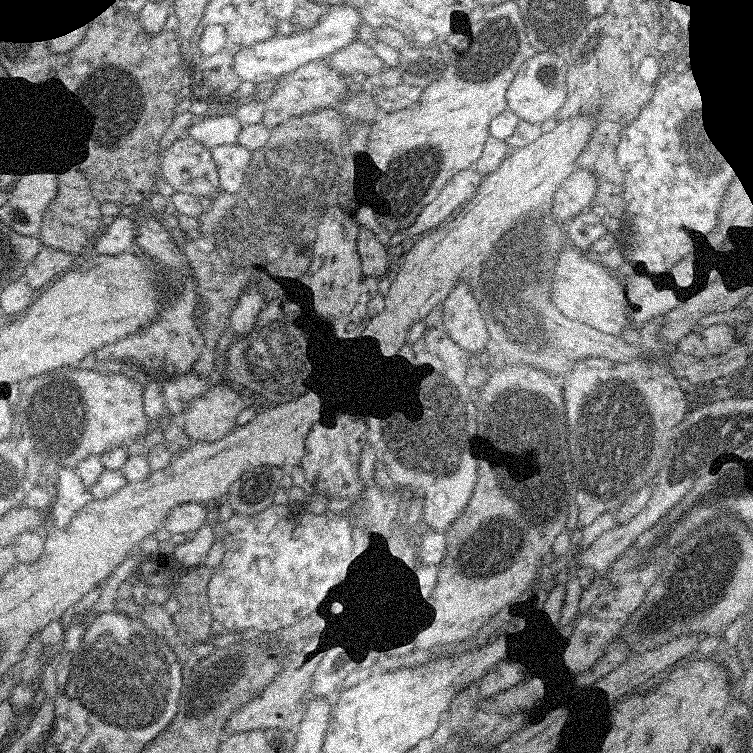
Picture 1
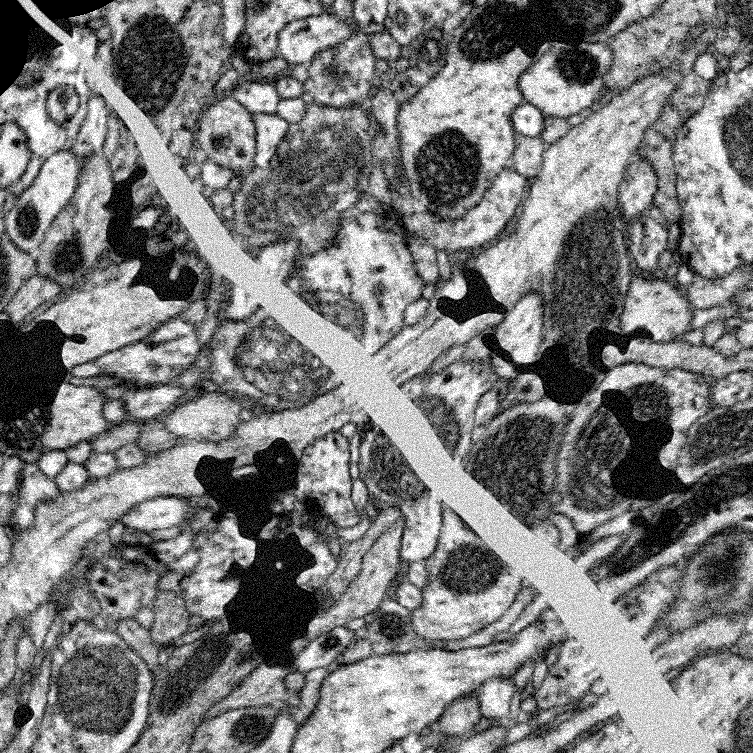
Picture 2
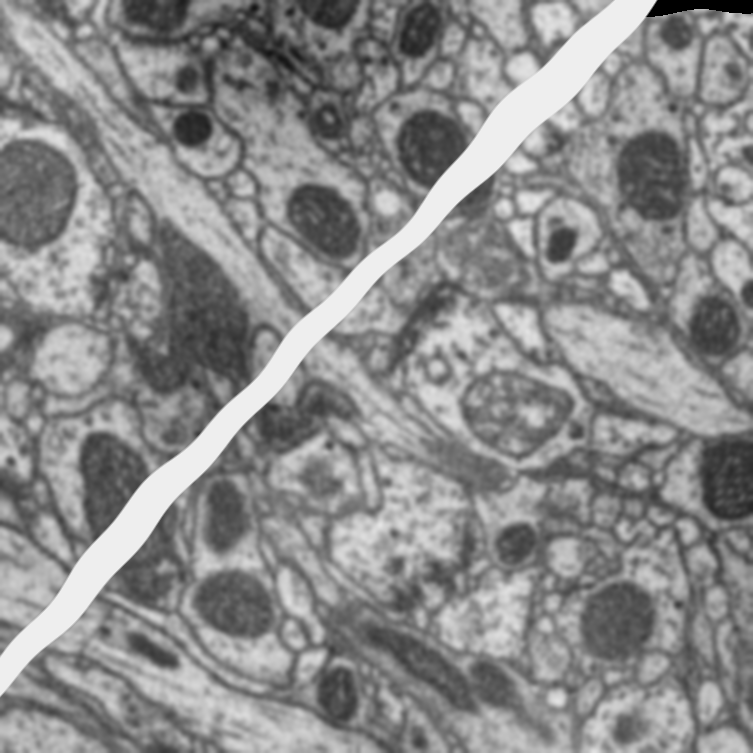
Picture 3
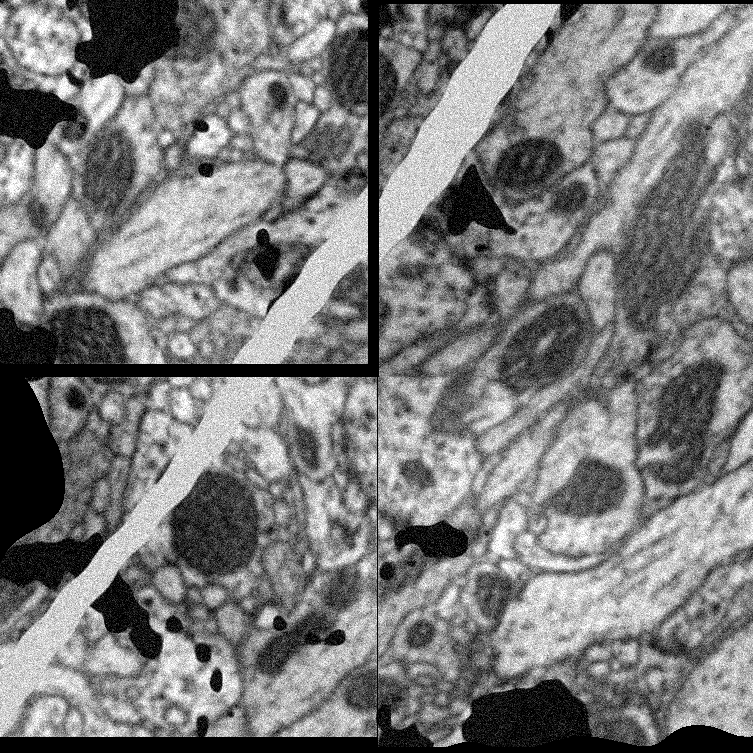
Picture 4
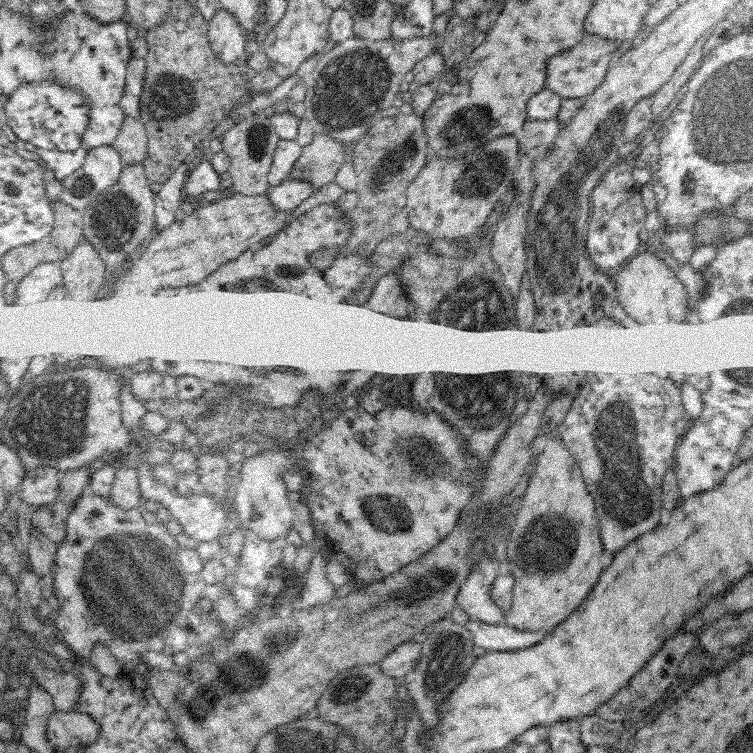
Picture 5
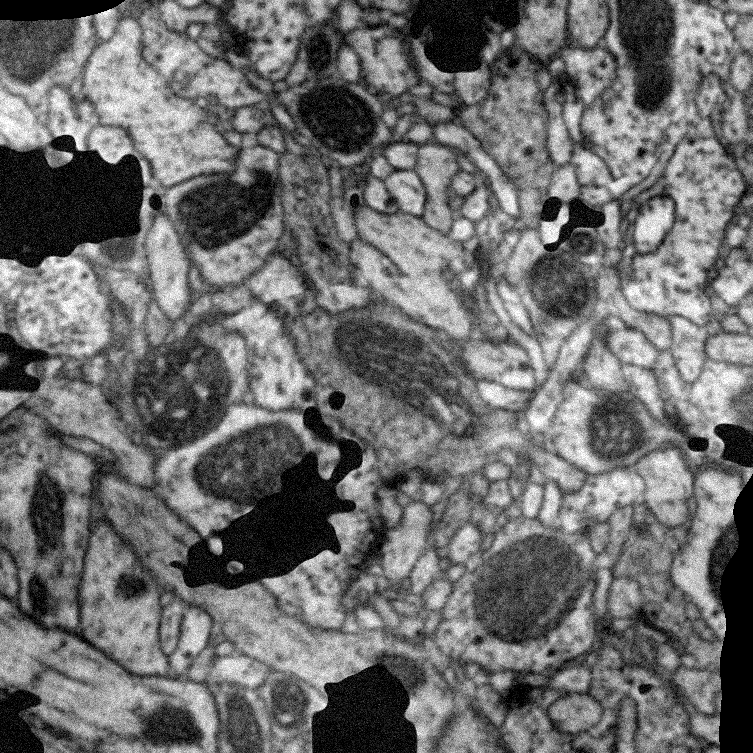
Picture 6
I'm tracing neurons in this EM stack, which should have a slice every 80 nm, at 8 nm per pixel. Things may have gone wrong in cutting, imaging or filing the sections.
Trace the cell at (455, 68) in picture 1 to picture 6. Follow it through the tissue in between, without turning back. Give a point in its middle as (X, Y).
(173, 133)

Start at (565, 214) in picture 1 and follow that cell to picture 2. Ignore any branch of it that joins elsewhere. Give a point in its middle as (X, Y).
(638, 189)

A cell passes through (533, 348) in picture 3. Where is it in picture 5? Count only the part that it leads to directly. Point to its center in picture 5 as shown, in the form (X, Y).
(287, 197)

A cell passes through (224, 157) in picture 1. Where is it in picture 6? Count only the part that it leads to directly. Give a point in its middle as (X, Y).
(405, 189)

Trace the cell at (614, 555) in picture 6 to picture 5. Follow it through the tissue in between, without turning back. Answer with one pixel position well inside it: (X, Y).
(41, 556)

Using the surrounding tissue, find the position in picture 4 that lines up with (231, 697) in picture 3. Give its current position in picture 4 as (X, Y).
(603, 577)

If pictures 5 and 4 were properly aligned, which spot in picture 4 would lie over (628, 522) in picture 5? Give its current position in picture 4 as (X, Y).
(676, 480)

